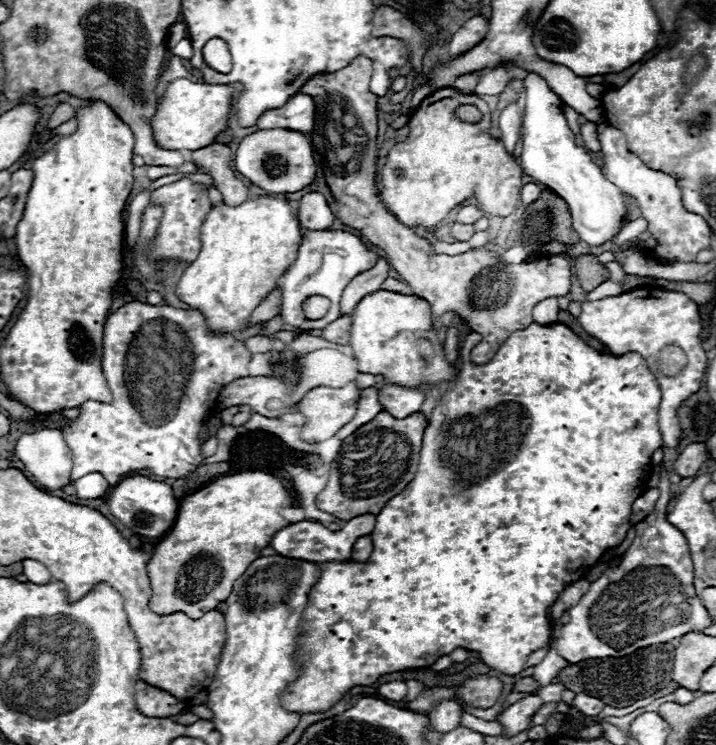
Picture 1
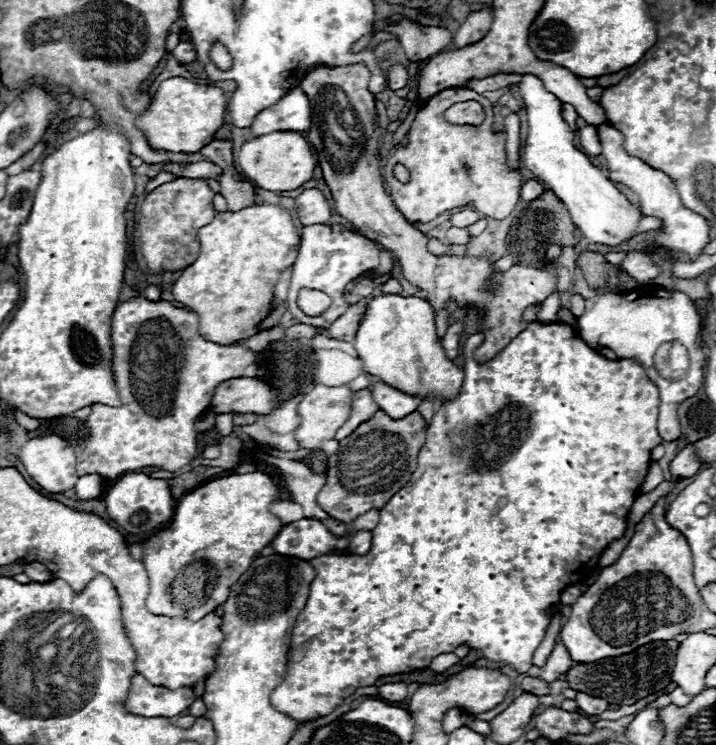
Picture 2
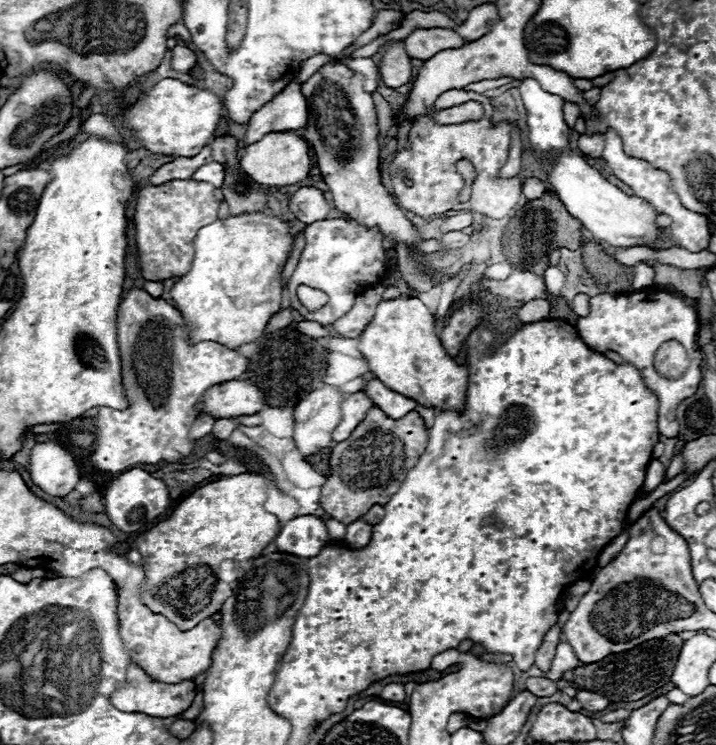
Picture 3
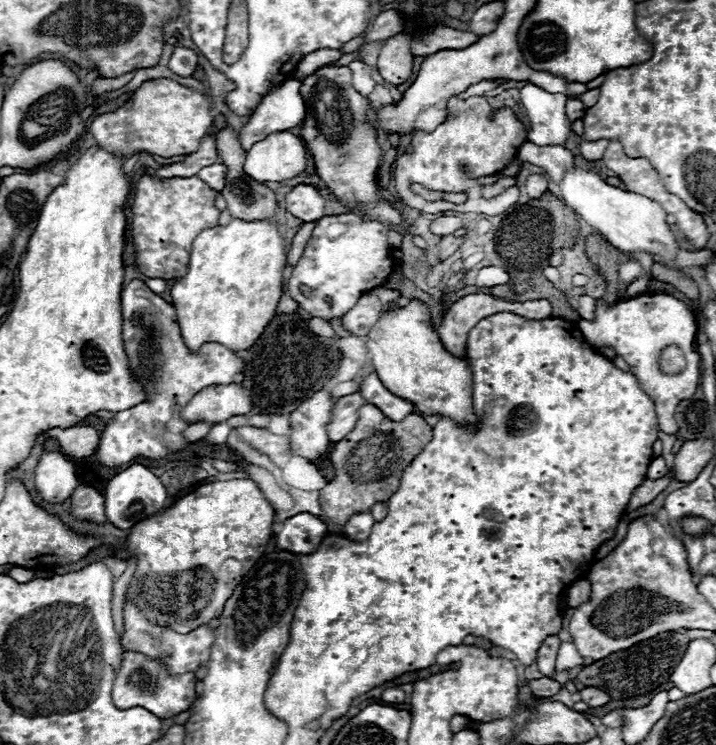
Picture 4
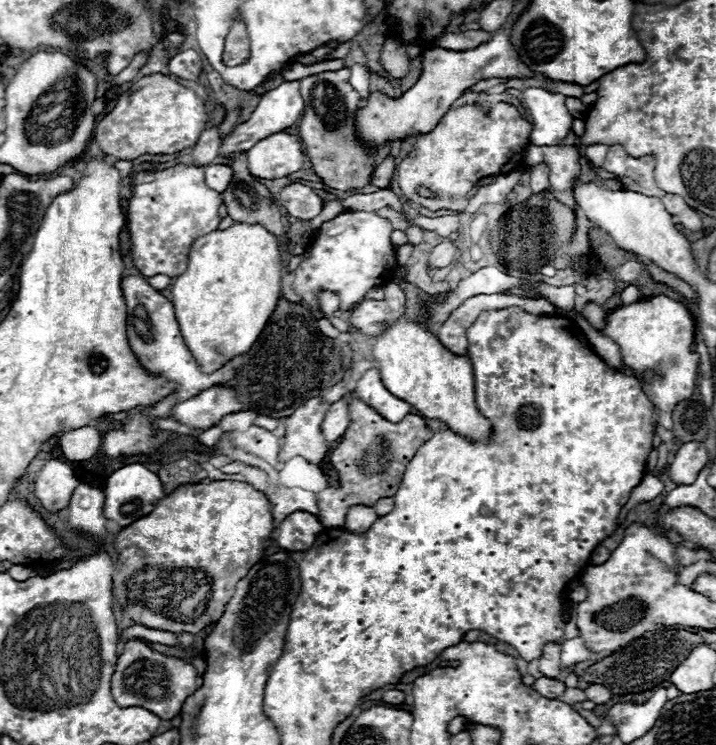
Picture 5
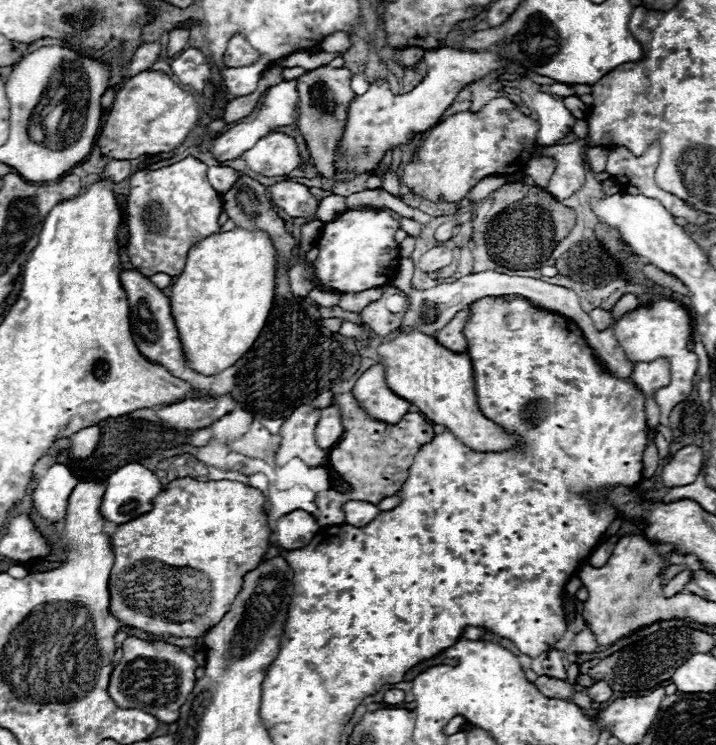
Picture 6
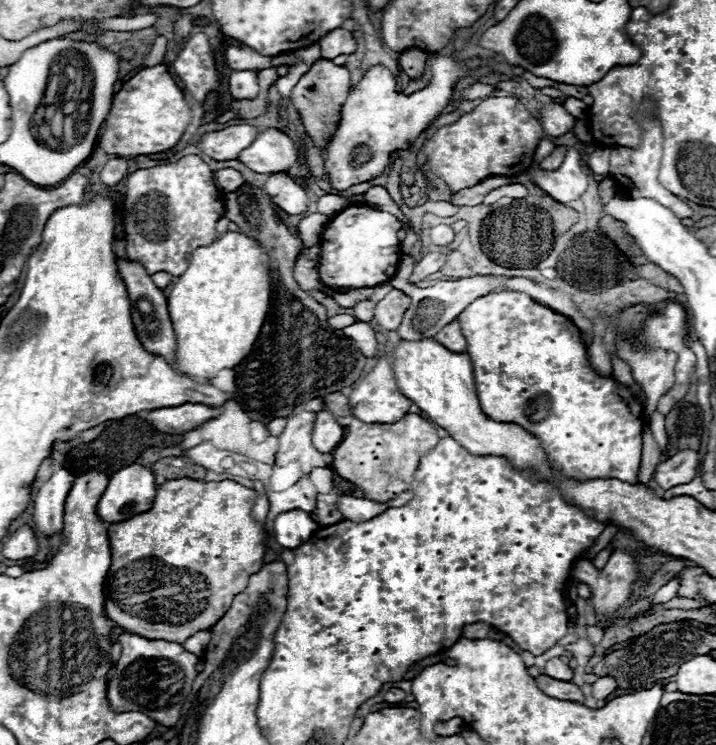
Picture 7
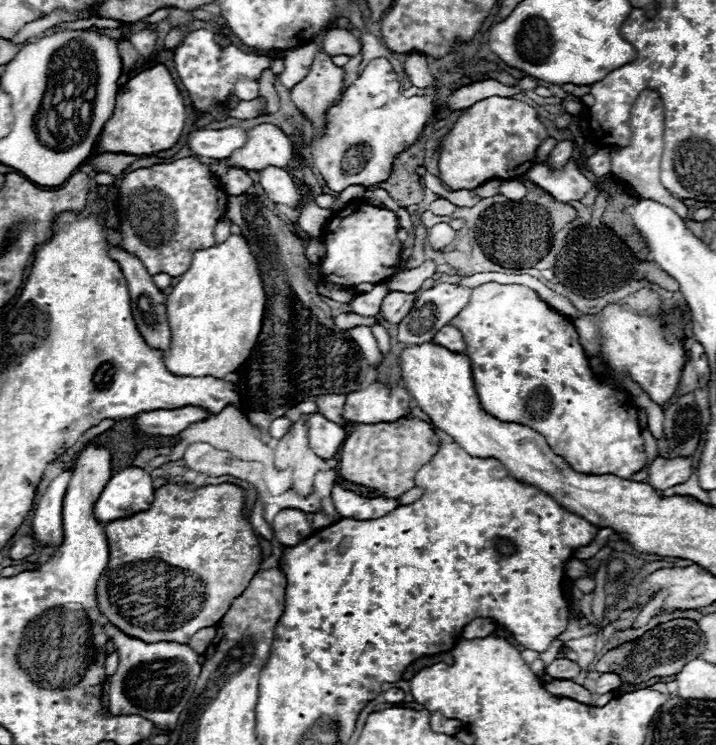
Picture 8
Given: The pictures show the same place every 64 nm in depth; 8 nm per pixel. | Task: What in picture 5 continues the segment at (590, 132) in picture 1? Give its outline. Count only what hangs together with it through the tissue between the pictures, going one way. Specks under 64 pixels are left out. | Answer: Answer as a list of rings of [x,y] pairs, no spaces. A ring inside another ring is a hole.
[[[594,144],[584,147],[582,154],[585,154],[585,157],[592,162],[592,166],[602,166],[604,158],[606,158],[606,152],[608,152],[608,146]]]

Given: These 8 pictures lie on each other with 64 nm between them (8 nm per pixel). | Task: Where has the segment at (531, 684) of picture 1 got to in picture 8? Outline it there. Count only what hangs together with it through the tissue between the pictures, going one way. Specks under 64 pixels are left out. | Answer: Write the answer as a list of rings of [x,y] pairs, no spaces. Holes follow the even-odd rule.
[[[540,674],[540,680],[542,680],[544,688],[548,692],[552,692],[554,696],[566,696],[566,698],[572,698],[572,700],[582,702],[586,706],[592,704],[592,692],[588,692],[584,686],[580,686],[572,680],[554,680],[548,674]]]

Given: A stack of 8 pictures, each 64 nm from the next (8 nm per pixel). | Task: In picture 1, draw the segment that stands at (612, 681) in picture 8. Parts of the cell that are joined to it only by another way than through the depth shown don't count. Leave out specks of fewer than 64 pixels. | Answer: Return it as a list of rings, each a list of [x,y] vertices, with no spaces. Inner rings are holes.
[[[576,694],[574,706],[576,706],[582,714],[586,714],[586,716],[596,716],[596,714],[602,712],[602,708],[604,708],[606,704],[604,704],[602,700],[598,700],[598,698],[592,698],[592,696],[586,696],[586,694]]]

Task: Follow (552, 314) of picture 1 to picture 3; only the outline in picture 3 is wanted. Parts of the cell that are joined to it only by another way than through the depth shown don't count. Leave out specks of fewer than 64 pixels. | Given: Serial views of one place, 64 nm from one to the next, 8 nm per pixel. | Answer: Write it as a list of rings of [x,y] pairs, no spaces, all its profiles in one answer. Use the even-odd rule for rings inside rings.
[[[550,266],[544,272],[544,278],[546,278],[546,284],[548,284],[548,292],[552,296],[560,294],[560,288],[564,286],[564,274],[556,266]]]

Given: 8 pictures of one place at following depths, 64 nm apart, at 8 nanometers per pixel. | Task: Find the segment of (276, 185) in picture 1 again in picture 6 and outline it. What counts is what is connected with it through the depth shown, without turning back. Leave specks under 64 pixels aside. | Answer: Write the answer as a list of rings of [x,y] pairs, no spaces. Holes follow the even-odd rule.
[[[282,132],[266,134],[242,158],[252,172],[262,176],[286,176],[300,164],[296,140]]]

